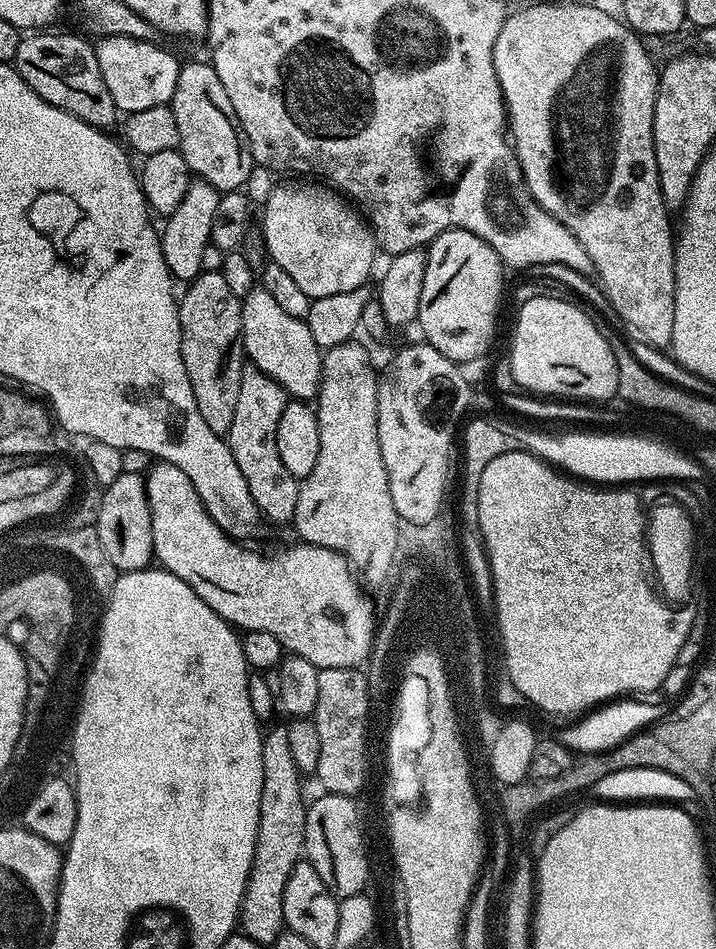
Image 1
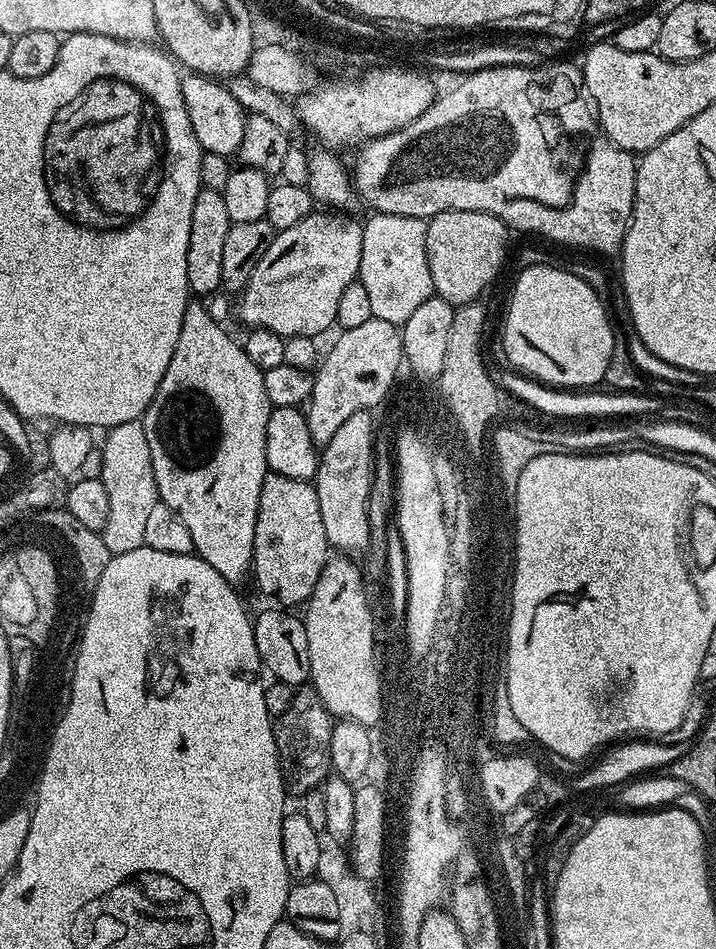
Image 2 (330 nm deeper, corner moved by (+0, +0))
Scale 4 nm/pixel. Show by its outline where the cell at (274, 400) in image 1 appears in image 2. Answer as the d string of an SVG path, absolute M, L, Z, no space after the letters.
M269 472L262 482L258 518L254 526L250 572L253 577L256 575L257 586L281 605L303 605L312 596L314 586L318 586L318 578L329 558L330 545L326 526L322 526L322 510L318 510L315 487L307 480Z

